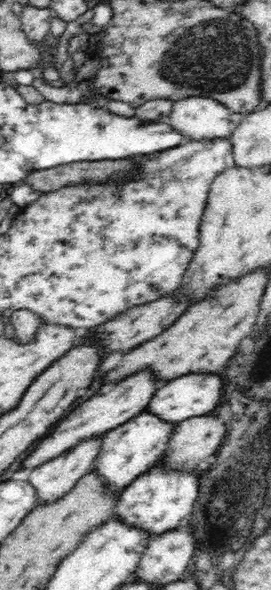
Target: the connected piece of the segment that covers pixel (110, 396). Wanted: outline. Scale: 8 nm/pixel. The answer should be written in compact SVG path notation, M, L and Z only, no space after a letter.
M139 370L135 374L129 374L127 378L119 380L119 382L106 385L106 388L89 397L86 401L81 403L76 409L72 410L66 417L57 423L57 427L49 436L41 439L37 447L31 454L29 454L22 462L22 468L37 468L43 462L49 462L51 458L57 458L65 450L71 450L73 446L77 446L79 442L97 436L97 434L105 434L109 430L121 426L127 420L135 418L139 412L146 410L151 398L154 397L156 390L163 382L158 380L156 372L152 370Z

